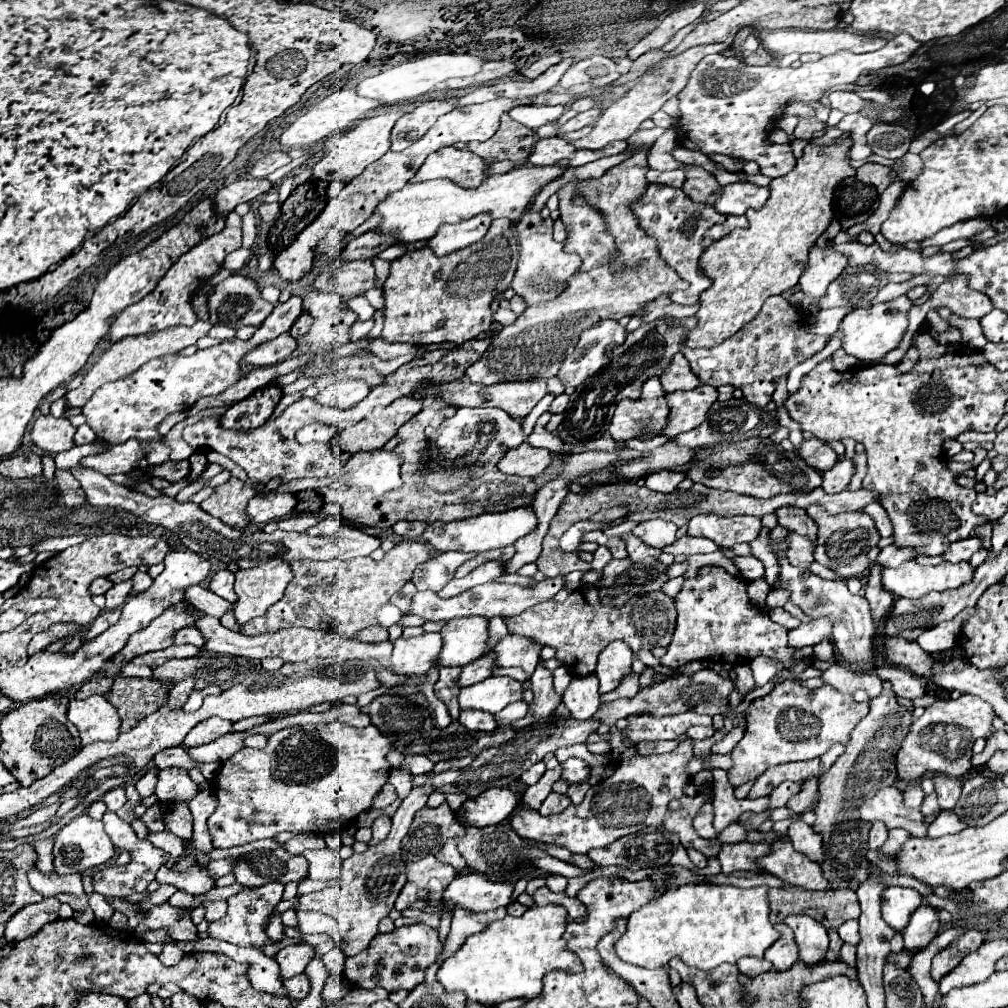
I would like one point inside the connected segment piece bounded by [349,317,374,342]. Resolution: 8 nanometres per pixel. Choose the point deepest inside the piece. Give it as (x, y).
(359, 329)

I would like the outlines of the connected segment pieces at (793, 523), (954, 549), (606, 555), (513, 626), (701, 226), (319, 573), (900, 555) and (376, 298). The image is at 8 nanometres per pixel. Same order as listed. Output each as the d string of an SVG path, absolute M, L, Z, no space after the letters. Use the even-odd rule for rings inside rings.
M783 507L783 509L777 509L775 515L777 515L781 527L793 529L795 533L805 533L807 537L813 537L813 541L817 539L817 525L803 509Z
M967 537L961 541L955 541L953 545L949 545L949 549L945 549L943 559L953 563L953 561L969 561L971 555L979 549L981 541L977 537Z
M599 547L593 555L595 557L593 557L593 563L591 565L593 565L595 571L601 571L609 563L609 559L611 559L611 551L607 547Z
M589 585L571 593L563 603L545 601L521 615L505 619L505 623L509 627L509 633L525 635L539 641L541 645L553 647L557 651L555 657L561 659L575 677L585 677L595 671L599 653L611 641L625 641L633 649L633 653L639 653L641 649L653 651L655 647L667 647L675 631L675 619L675 603L663 591L647 593L645 597L633 597L633 601L615 609L601 605L597 601L597 587Z
M649 185L647 195L643 201L639 201L633 211L639 217L639 225L657 239L659 253L661 257L681 275L681 279L689 281L687 291L673 293L671 299L679 305L695 305L699 301L699 295L711 285L709 279L699 273L699 257L701 253L721 237L729 233L729 225L737 225L737 228L745 228L748 221L745 215L721 215L713 209L713 205L707 203L695 203L691 201L683 189L673 189L673 187L663 187L663 185Z
M403 539L399 543L395 543L395 547L391 551L385 553L385 557L381 561L373 561L371 557L357 557L357 559L349 559L349 561L293 561L293 581L289 583L289 587L285 589L285 595L281 597L281 601L277 601L273 607L267 609L267 613L263 617L257 617L255 621L247 621L245 625L239 627L239 631L243 635L259 635L265 631L279 631L279 629L287 629L287 627L309 627L309 629L331 629L341 633L343 639L355 639L355 635L371 625L377 625L377 609L383 607L385 603L389 603L391 595L395 595L413 575L415 567L419 563L425 563L427 559L433 557L433 549L417 539Z
M889 545L889 547L881 549L881 553L879 553L879 557L877 557L877 563L883 565L883 567L899 567L901 563L911 561L911 559L915 559L915 557L917 557L917 553L915 553L911 547L901 549L901 547Z
M381 288L370 289L364 295L375 310L382 310L384 308L385 301Z

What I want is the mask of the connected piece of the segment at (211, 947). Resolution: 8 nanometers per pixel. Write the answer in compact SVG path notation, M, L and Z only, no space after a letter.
M205 937L205 939L197 939L193 943L177 943L177 941L167 941L167 943L173 943L177 945L183 953L195 953L195 951L211 951L211 953L223 953L227 957L231 957L233 961L239 961L239 963L247 963L247 977L253 985L253 989L257 991L267 991L271 995L285 995L285 987L283 987L283 981L279 979L279 973L277 973L277 963L275 959L263 955L259 949L253 949L253 947L235 947L231 943L223 943L219 939L211 939L211 937Z

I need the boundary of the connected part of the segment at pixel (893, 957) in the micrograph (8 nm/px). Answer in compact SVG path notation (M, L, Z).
M901 949L901 951L897 951L897 953L889 953L887 955L887 961L889 963L893 963L895 967L899 967L899 969L909 969L909 963L911 963L911 959L913 959L913 955L915 953L919 953L921 949Z

